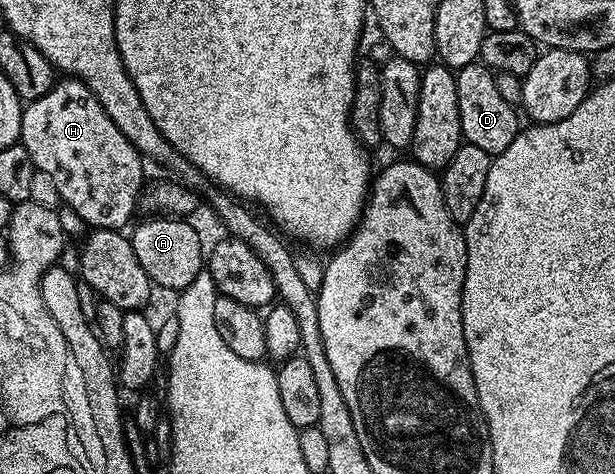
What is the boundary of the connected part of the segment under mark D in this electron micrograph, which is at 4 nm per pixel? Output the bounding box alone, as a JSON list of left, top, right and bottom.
[454,61,518,157]

